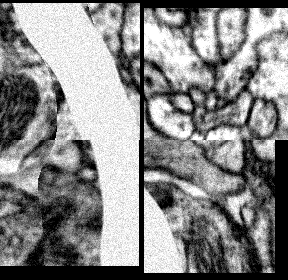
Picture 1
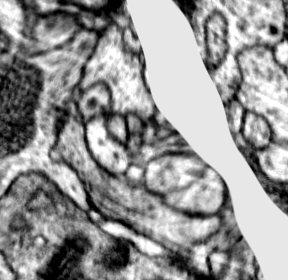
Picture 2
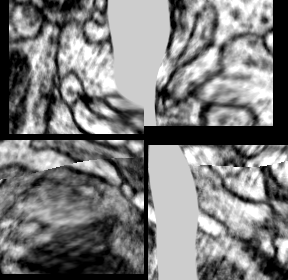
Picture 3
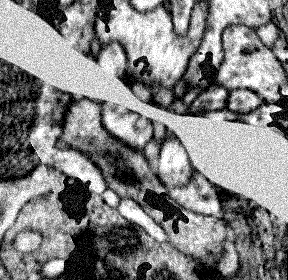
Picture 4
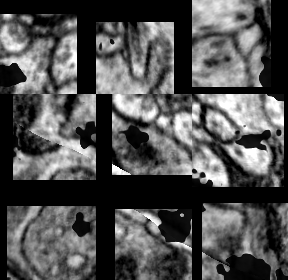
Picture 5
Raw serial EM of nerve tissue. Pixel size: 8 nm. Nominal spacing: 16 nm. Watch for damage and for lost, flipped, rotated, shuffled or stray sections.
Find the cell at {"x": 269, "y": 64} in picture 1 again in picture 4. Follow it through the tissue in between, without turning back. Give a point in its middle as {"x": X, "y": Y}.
{"x": 251, "y": 67}

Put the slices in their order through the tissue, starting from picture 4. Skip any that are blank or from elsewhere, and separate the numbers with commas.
4, 5, 3, 2, 1

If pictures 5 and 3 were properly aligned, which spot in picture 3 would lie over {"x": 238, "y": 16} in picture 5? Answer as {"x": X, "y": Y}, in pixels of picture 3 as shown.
{"x": 262, "y": 18}

